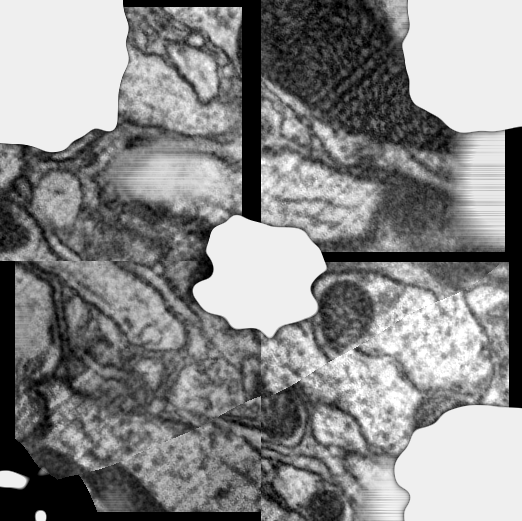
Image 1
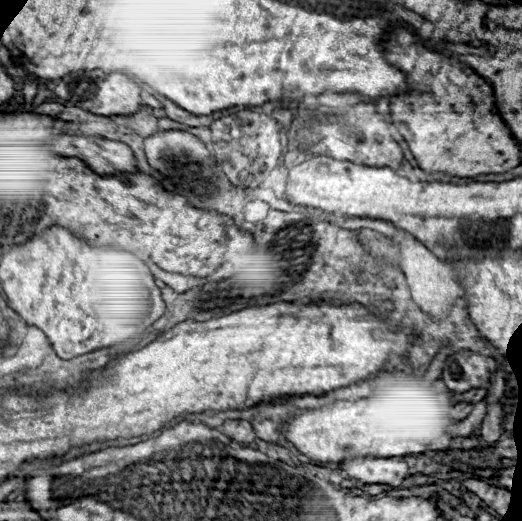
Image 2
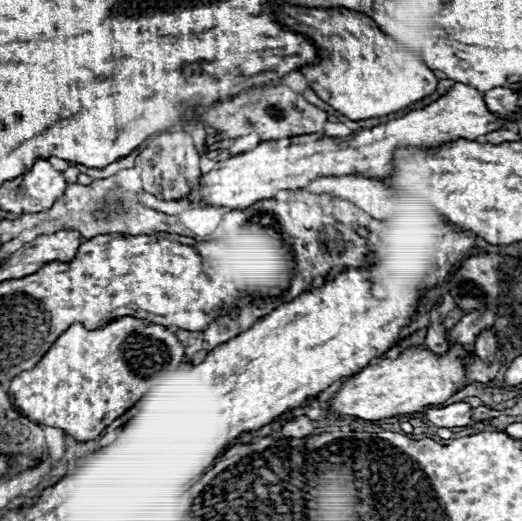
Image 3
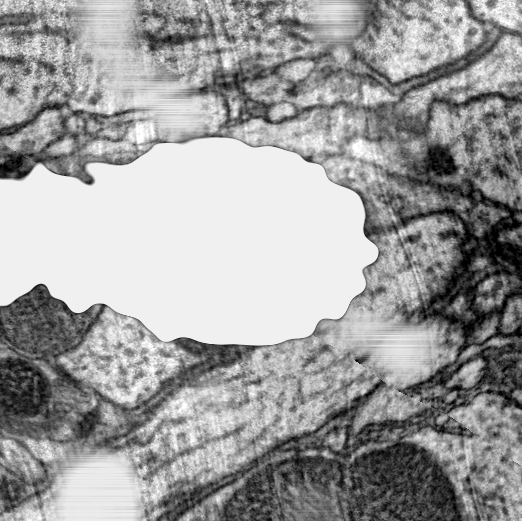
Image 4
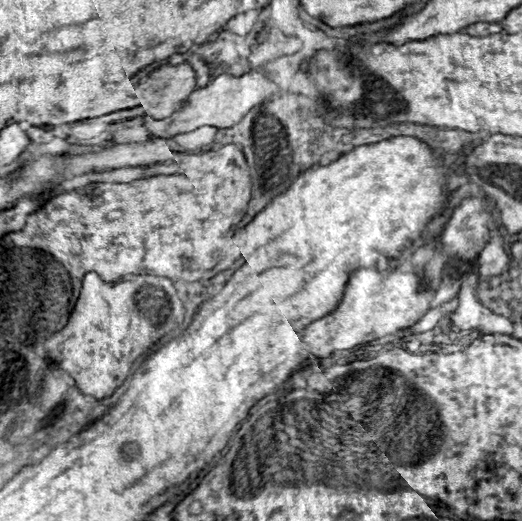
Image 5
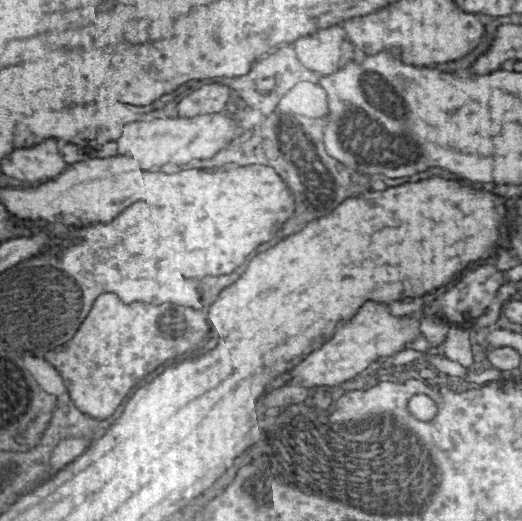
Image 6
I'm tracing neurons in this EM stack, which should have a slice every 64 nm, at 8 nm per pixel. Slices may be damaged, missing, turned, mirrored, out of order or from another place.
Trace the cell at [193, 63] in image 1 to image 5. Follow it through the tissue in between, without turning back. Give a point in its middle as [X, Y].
[469, 316]

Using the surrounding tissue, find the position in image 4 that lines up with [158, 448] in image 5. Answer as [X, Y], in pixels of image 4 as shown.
[177, 459]

